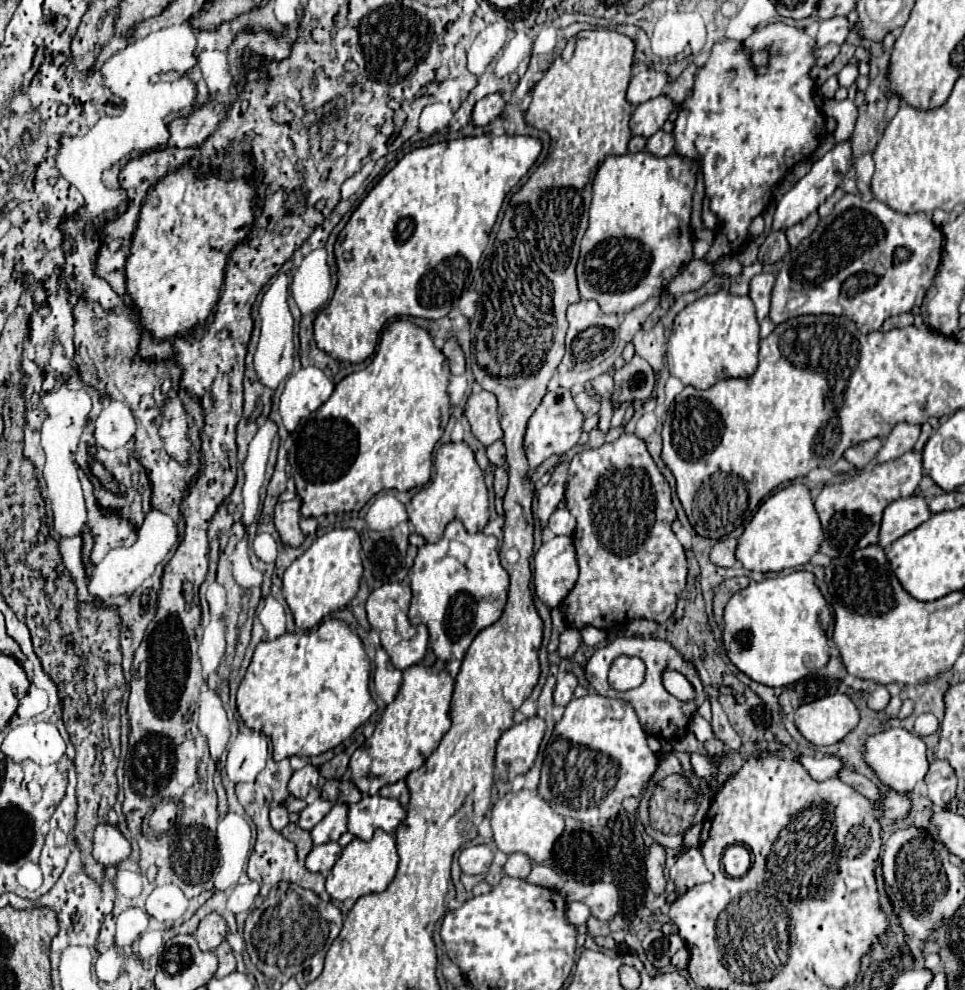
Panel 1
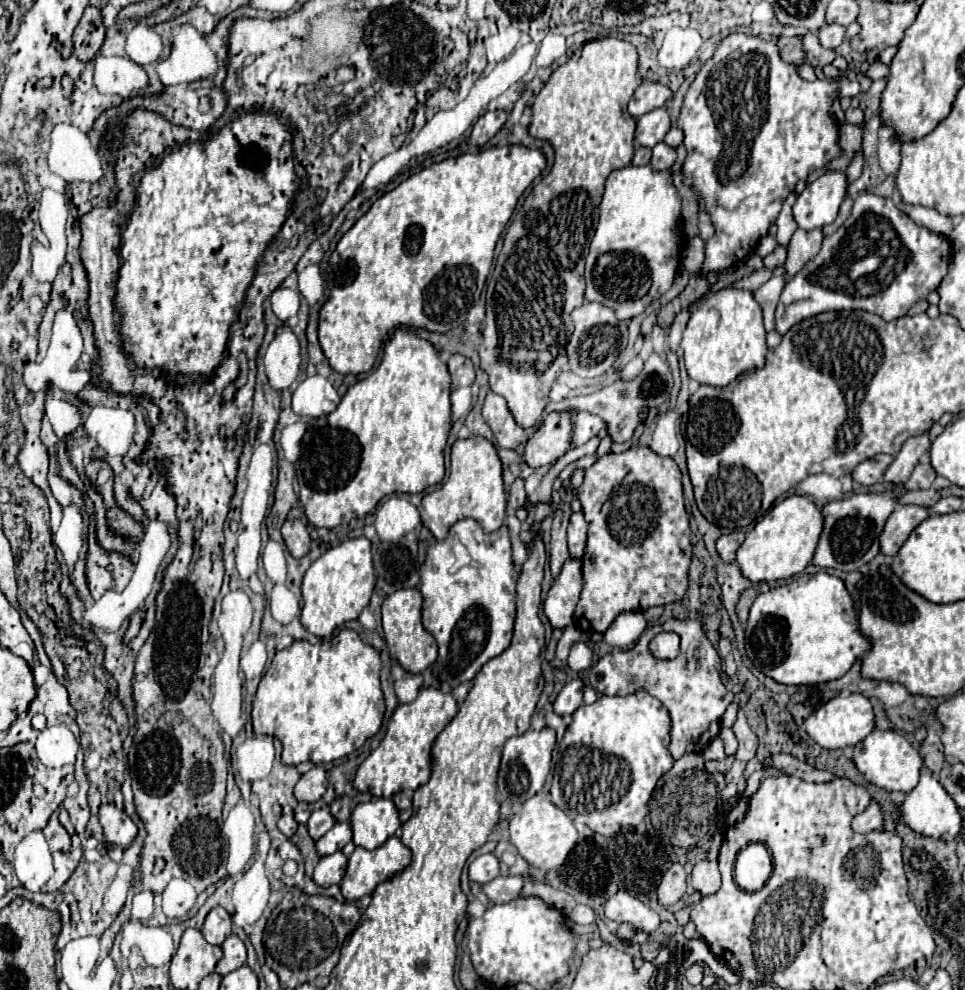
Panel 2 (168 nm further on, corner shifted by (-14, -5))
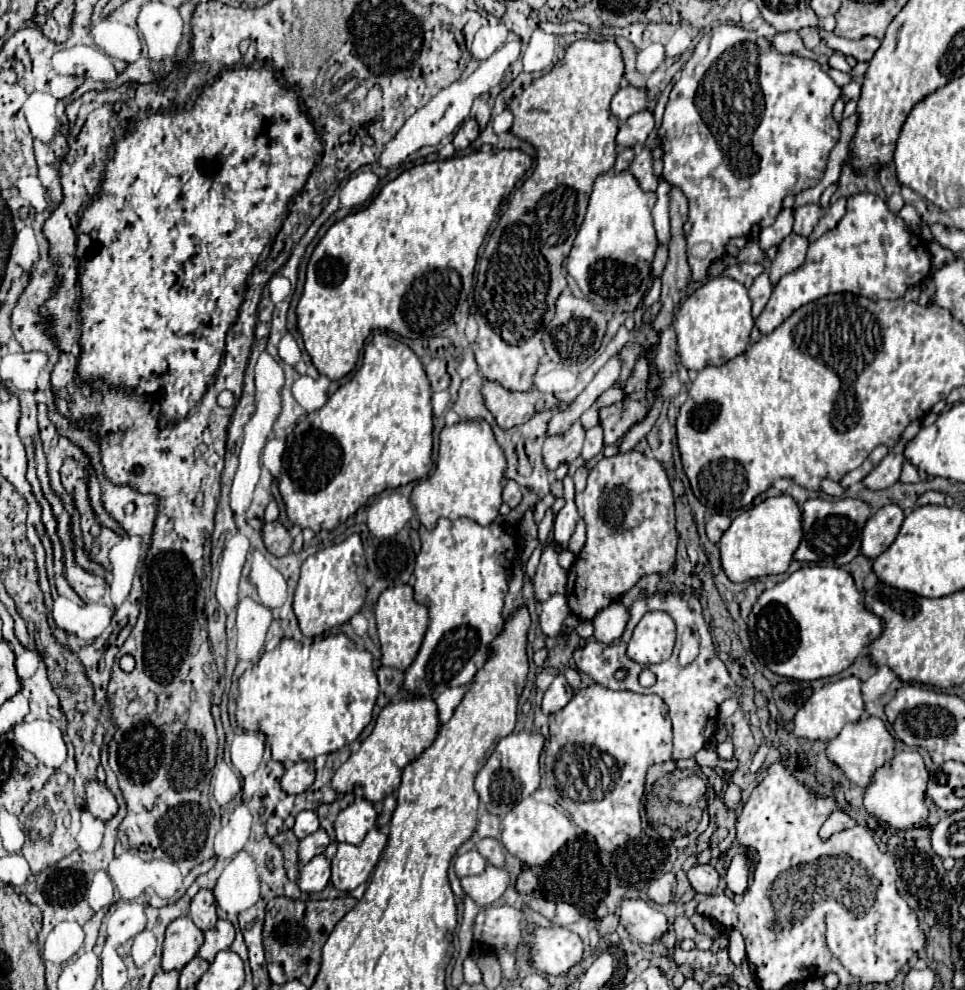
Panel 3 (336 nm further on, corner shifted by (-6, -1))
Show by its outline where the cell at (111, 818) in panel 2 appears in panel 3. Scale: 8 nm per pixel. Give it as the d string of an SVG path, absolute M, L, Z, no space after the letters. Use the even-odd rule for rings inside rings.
M88 782L86 784L86 808L92 812L92 816L108 822L118 812L118 802L114 794L100 782Z

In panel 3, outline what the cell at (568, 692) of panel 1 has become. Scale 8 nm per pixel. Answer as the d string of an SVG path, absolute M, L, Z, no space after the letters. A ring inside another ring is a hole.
M558 674L554 678L554 682L550 684L550 688L544 692L544 700L542 700L542 712L544 714L554 714L558 710L562 710L570 698L574 696L574 690L570 688L570 684L566 682L564 674Z

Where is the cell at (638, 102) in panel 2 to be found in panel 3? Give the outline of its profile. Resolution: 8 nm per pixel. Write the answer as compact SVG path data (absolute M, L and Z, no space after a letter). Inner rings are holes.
M626 86L614 94L610 108L612 108L612 114L620 122L626 122L632 114L644 110L646 104L648 104L648 90L646 88Z

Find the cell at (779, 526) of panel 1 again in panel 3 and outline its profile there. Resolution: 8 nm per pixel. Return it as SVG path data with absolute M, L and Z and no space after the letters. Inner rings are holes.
M788 494L766 498L732 520L732 526L720 540L722 568L732 582L746 582L768 574L782 574L794 560L802 538L802 512Z

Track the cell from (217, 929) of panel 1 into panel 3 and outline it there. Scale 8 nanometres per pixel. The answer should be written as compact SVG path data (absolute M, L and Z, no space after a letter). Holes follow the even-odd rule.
M200 890L200 892L192 898L188 916L192 916L194 924L196 924L202 932L204 932L204 930L210 930L210 928L218 922L214 894L212 894L210 890Z

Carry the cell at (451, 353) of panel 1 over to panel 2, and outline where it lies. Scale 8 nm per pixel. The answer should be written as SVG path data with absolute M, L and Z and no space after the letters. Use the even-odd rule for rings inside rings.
M454 354L448 360L448 372L452 378L452 388L460 388L460 386L470 386L476 378L474 374L474 366L466 356Z

